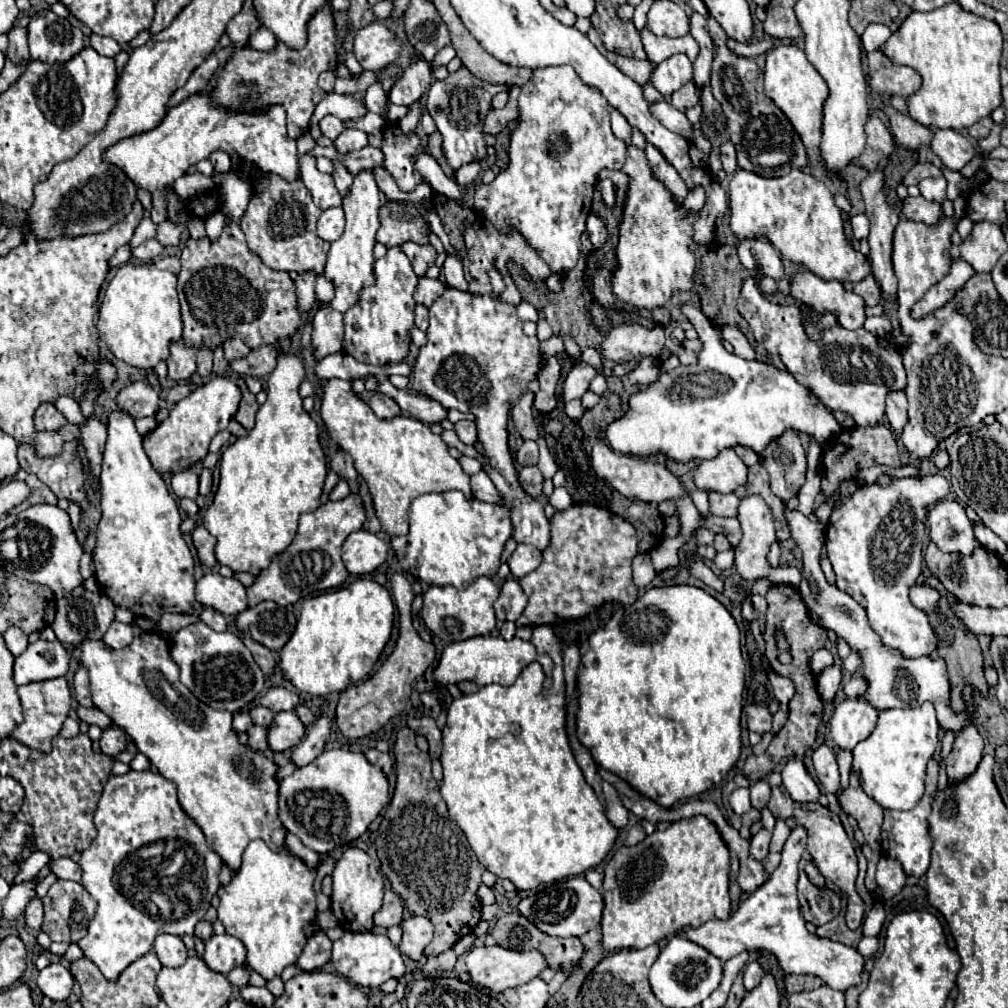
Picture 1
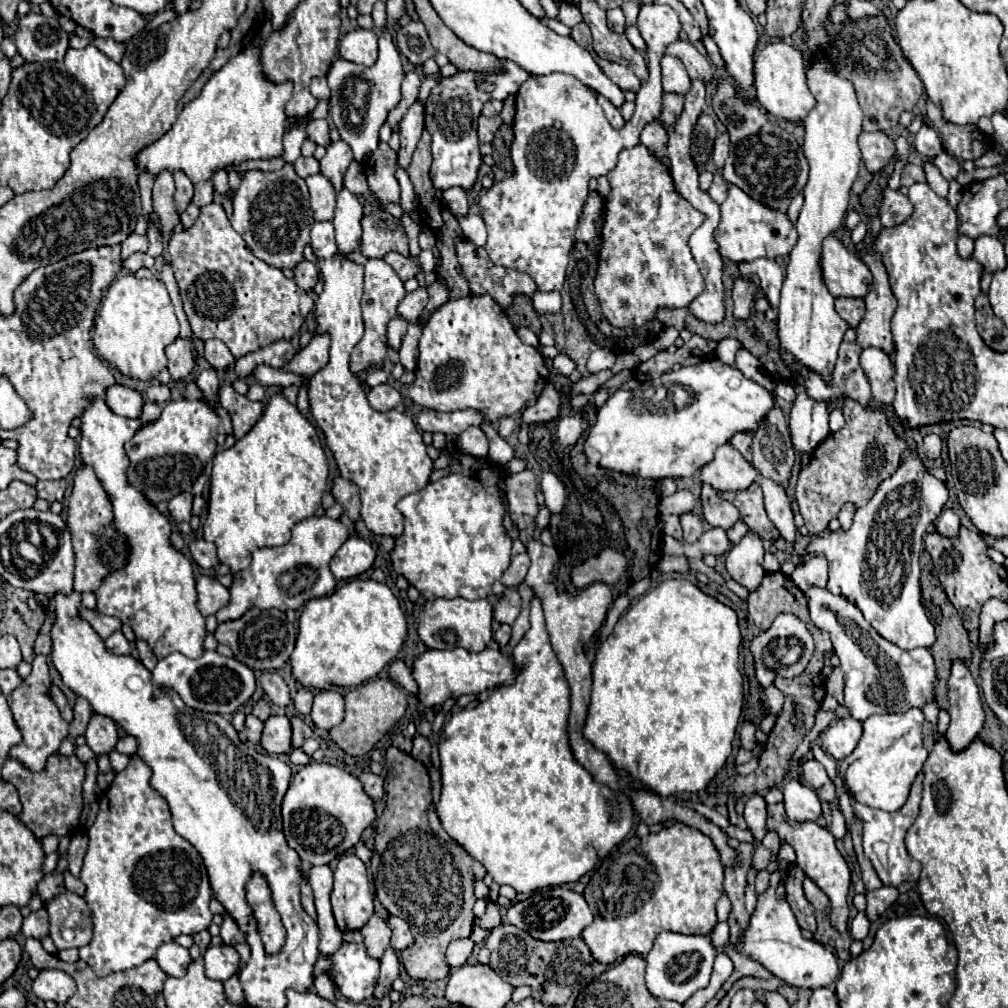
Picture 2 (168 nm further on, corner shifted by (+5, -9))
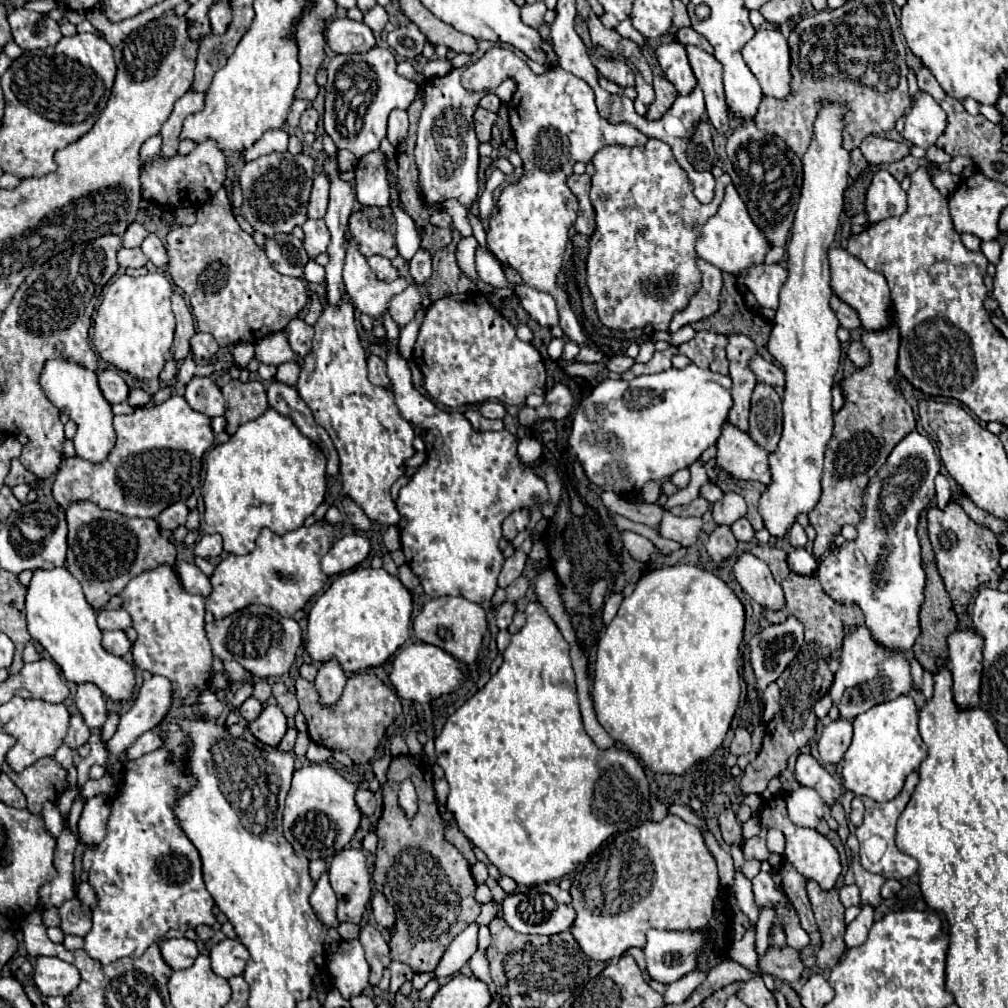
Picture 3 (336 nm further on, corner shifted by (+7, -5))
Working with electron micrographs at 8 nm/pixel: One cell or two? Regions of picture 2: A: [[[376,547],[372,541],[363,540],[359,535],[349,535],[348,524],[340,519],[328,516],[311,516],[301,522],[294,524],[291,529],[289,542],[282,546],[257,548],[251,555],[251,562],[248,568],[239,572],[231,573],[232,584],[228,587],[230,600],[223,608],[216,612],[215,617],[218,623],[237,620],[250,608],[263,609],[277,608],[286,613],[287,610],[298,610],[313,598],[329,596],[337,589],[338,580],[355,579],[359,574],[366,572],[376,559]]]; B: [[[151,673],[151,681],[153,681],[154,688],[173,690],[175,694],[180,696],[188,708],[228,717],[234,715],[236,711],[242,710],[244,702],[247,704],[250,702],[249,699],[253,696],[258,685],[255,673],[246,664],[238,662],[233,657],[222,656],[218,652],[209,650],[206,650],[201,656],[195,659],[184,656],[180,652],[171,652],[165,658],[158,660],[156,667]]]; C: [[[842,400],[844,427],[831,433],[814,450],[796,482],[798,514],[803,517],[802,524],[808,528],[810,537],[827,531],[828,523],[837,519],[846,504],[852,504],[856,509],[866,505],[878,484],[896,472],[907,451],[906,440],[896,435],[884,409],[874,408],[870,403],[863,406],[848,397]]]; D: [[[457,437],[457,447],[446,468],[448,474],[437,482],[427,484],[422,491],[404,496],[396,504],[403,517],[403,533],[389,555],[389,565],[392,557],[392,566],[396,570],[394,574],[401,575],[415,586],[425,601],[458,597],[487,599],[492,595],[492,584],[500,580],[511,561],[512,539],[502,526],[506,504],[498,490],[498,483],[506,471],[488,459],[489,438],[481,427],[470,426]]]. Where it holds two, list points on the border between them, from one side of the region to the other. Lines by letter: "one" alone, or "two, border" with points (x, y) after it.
A: two, border (349, 535), (329, 560), (329, 571), (337, 580)
B: one
C: one
D: two, border (456, 449), (479, 457), (487, 457)

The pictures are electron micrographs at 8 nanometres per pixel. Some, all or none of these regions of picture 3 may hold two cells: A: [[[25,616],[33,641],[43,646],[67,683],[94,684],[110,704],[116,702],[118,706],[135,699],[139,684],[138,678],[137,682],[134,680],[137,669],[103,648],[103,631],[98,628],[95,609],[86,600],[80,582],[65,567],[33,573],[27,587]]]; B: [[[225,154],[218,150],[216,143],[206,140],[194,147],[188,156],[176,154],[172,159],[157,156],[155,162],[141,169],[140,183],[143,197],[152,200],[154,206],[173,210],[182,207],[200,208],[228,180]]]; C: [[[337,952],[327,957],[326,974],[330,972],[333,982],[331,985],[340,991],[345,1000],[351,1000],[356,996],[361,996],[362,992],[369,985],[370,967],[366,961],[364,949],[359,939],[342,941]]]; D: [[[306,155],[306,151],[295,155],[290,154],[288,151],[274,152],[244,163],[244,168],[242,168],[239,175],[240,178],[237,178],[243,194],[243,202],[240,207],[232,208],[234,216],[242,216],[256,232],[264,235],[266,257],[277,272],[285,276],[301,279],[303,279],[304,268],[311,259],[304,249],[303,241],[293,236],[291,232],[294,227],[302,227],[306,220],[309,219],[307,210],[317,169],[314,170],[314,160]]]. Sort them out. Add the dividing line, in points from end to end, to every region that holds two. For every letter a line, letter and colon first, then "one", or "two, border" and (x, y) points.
A: one
B: one
C: one
D: two, border (291, 233), (281, 233), (273, 238), (265, 239)

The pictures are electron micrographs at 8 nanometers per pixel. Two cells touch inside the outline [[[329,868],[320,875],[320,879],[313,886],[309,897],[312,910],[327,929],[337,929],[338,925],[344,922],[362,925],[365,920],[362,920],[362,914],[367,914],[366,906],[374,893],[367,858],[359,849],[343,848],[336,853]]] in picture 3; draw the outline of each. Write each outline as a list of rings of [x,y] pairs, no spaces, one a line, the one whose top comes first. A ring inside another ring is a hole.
[[[343,848],[329,868],[329,881],[337,897],[338,921],[362,925],[362,914],[367,914],[366,906],[374,893],[367,858],[359,849]]]
[[[324,871],[320,879],[315,882],[310,894],[310,906],[314,910],[318,920],[329,928],[338,928],[341,924],[337,917],[337,897],[329,881],[329,874]]]

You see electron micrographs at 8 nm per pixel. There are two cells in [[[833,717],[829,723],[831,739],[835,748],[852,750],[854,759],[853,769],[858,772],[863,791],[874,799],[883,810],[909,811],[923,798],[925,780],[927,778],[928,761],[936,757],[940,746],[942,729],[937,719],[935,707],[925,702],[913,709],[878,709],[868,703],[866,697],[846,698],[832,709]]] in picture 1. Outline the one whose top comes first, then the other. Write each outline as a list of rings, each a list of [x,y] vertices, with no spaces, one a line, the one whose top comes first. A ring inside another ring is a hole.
[[[864,696],[843,699],[831,712],[834,713],[829,723],[829,733],[835,741],[835,745],[832,743],[835,748],[853,750],[877,727],[878,709],[871,706]]]
[[[925,702],[913,709],[879,712],[875,731],[852,750],[853,769],[858,772],[863,791],[883,810],[909,811],[923,798],[928,761],[936,757],[942,729],[935,707]]]

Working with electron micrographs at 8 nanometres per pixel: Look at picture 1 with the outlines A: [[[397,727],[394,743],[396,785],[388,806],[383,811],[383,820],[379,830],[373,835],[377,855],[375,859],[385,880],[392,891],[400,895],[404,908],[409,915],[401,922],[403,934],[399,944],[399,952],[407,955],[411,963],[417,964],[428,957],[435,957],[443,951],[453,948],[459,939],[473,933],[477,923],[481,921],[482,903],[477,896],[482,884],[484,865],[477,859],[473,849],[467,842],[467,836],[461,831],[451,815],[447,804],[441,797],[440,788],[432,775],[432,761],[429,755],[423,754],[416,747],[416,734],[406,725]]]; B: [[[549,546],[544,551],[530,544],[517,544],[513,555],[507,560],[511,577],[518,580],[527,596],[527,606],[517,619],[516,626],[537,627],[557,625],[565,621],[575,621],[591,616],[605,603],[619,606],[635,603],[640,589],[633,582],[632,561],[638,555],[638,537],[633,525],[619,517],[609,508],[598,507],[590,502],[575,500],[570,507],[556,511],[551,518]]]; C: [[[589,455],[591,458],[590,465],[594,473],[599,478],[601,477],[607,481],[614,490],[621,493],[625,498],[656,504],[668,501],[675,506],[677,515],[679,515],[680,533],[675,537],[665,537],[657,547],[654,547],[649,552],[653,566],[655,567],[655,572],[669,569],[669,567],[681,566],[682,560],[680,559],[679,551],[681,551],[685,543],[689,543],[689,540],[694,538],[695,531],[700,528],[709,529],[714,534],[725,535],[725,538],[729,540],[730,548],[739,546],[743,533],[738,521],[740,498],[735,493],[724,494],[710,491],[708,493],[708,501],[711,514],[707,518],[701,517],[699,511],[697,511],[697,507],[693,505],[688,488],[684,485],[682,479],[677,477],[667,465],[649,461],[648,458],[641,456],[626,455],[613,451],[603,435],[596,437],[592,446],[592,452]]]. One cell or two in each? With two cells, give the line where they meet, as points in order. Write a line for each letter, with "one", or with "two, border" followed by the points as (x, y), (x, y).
A: two, border (409, 915), (425, 916), (433, 925), (432, 938), (424, 947), (425, 957)
B: two, border (542, 552), (538, 565), (518, 580)
C: two, border (711, 514), (724, 516), (737, 518)

